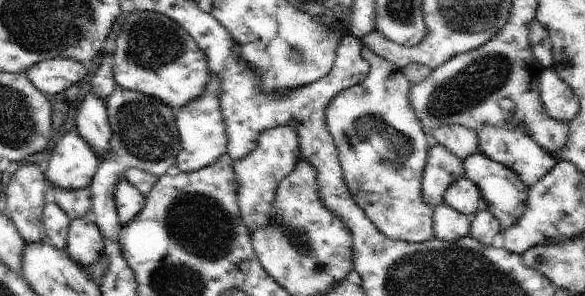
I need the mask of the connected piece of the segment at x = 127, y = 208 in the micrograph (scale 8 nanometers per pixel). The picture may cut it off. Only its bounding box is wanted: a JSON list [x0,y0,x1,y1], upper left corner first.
[114,174,146,225]

